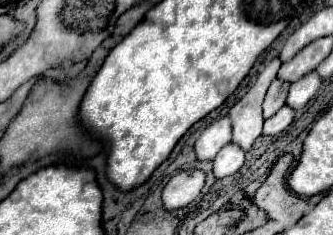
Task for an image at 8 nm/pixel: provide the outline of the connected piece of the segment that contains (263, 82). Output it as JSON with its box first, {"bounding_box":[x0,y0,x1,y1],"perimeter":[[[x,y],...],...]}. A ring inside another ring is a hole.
{"bounding_box":[229,59,281,151],"perimeter":[[[271,59],[265,69],[259,73],[255,85],[247,91],[247,95],[237,101],[231,111],[229,119],[233,123],[233,143],[239,145],[243,151],[249,151],[257,137],[261,135],[263,129],[263,115],[261,115],[261,105],[263,97],[271,85],[271,81],[277,77],[277,71],[281,67],[279,59]]]}

